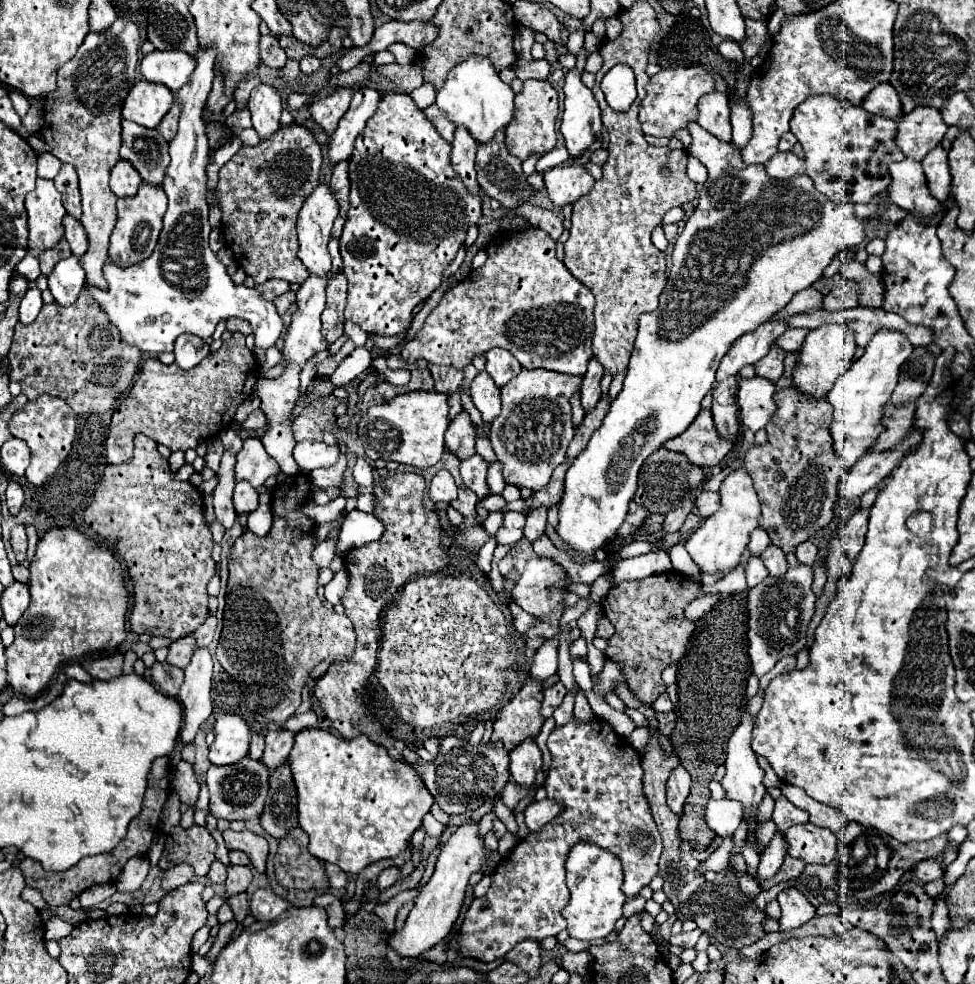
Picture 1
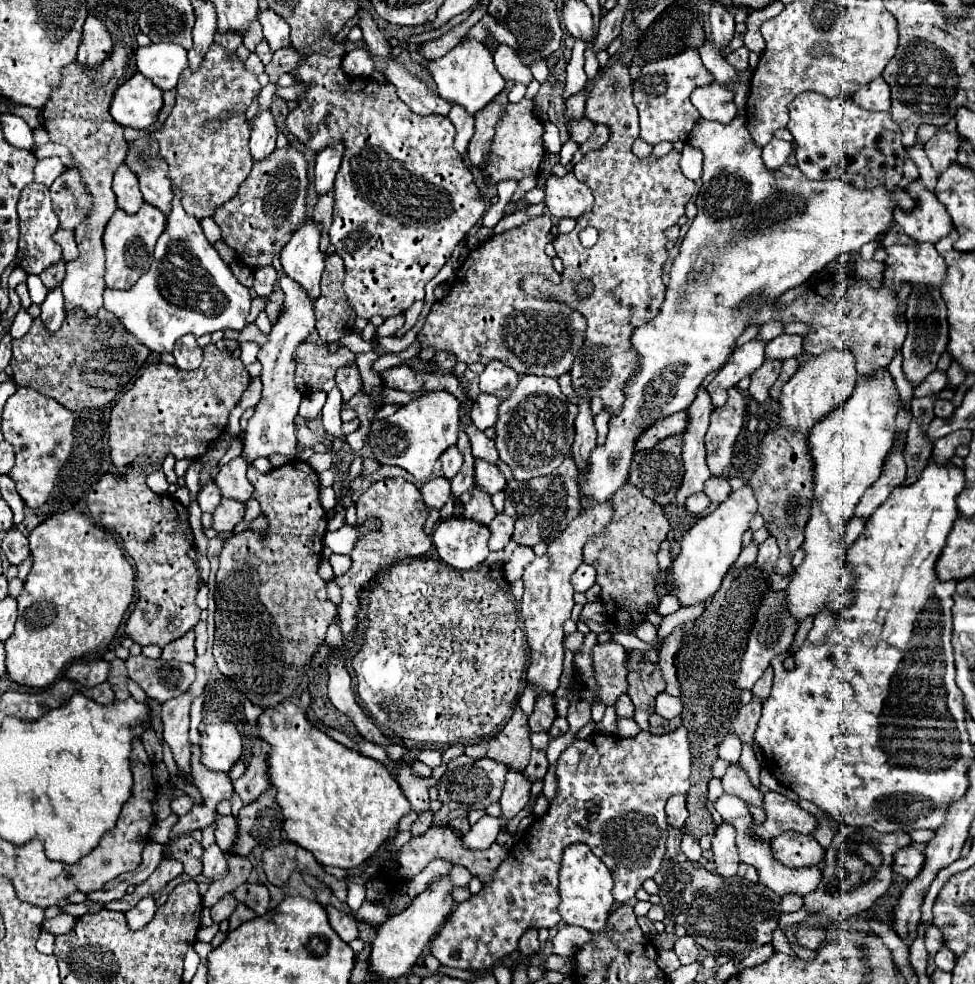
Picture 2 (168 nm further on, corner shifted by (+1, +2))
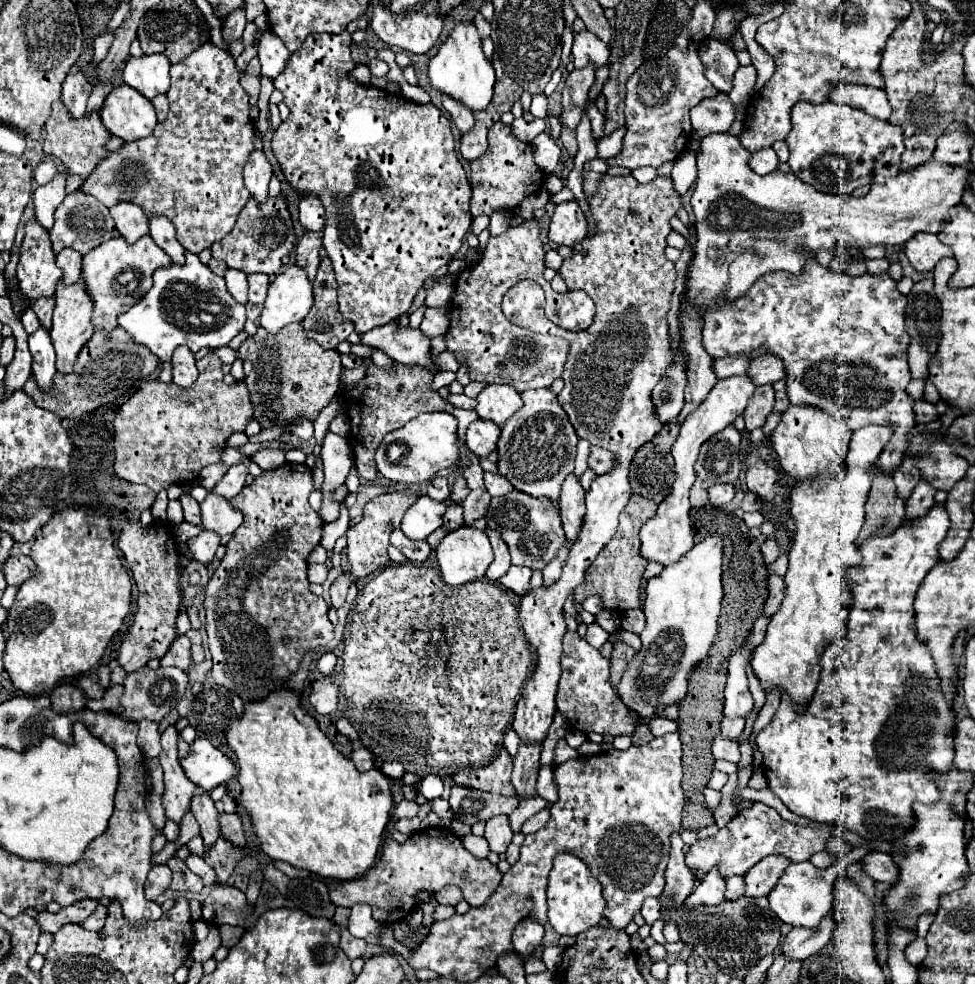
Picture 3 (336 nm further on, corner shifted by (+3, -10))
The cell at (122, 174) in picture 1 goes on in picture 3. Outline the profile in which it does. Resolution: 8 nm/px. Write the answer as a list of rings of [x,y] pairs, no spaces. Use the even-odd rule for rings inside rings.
[[[119,203],[117,207],[111,207],[111,215],[115,219],[115,227],[119,235],[133,245],[137,239],[149,233],[149,219],[141,211],[141,207],[133,203]]]

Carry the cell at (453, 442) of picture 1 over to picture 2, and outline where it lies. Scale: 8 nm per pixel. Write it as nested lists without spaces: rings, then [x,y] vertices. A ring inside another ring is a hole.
[[[451,445],[447,447],[447,451],[441,455],[441,463],[443,463],[443,475],[447,479],[453,479],[455,473],[461,469],[463,465],[463,453],[457,445]]]

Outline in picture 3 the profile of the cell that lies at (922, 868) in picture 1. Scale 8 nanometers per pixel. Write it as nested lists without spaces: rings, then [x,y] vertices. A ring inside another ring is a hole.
[[[869,851],[861,859],[861,865],[863,865],[863,871],[875,881],[881,881],[887,885],[893,885],[897,881],[897,867],[893,859],[889,859],[889,855],[883,851]]]

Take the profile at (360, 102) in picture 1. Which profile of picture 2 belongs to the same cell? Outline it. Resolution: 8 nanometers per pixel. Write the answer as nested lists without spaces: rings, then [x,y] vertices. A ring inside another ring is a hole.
[[[333,143],[333,145],[325,147],[323,151],[319,151],[317,165],[315,165],[315,189],[319,195],[327,193],[333,187],[335,175],[341,167],[343,153],[345,153],[343,143]]]

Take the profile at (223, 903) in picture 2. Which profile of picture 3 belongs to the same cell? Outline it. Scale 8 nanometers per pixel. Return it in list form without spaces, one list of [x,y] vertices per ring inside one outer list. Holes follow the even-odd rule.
[[[211,927],[209,935],[205,941],[197,941],[191,949],[191,955],[193,955],[193,961],[195,963],[205,963],[207,959],[213,957],[213,953],[217,951],[217,947],[221,945],[221,939],[219,939],[219,931],[217,927]]]

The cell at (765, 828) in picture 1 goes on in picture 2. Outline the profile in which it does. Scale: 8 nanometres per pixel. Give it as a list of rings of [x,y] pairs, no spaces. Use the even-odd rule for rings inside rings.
[[[731,765],[723,777],[723,789],[725,793],[733,793],[739,795],[741,799],[763,807],[763,793],[759,789],[755,789],[747,777],[747,773],[739,767],[739,765]]]

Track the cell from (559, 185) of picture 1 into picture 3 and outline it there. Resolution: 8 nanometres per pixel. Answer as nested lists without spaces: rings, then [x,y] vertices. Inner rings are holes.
[[[577,201],[557,205],[551,215],[549,239],[557,245],[567,245],[573,249],[585,237],[587,237],[587,221]]]

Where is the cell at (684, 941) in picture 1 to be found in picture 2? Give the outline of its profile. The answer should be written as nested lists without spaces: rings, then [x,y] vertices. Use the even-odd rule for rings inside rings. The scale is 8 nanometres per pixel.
[[[691,935],[679,937],[679,939],[675,941],[673,951],[679,955],[679,959],[681,959],[681,963],[683,963],[683,965],[689,965],[689,963],[697,961],[697,955],[699,955],[699,949],[697,949],[695,939],[693,939]]]

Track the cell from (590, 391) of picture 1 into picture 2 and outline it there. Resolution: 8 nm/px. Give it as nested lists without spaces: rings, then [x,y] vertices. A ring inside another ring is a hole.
[[[579,399],[577,407],[579,407],[579,413],[575,417],[575,443],[573,443],[571,455],[577,461],[577,469],[581,471],[587,465],[587,455],[591,447],[597,445],[597,429],[591,413],[591,401]]]

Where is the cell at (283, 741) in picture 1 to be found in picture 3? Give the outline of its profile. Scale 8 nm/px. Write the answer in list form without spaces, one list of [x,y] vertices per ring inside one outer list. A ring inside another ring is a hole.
[[[221,813],[219,815],[219,827],[221,827],[221,837],[231,841],[237,847],[245,847],[245,835],[243,835],[243,823],[237,813]]]

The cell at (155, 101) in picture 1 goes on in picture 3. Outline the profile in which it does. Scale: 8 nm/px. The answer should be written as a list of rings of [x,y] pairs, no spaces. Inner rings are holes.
[[[119,85],[107,95],[99,115],[105,129],[123,141],[149,137],[157,125],[151,101],[127,85]]]

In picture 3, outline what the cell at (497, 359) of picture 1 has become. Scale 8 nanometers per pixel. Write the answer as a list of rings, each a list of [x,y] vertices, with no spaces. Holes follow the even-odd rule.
[[[487,385],[477,395],[477,413],[479,419],[493,421],[495,425],[503,427],[505,421],[521,409],[521,397],[513,387],[507,385]]]

